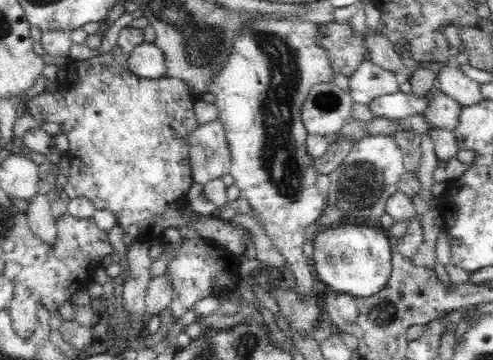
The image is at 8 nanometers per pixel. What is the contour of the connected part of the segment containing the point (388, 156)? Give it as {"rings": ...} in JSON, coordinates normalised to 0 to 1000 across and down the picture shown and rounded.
{"rings":[[[744,375],[720,394],[712,425],[669,481],[669,522],[661,547],[663,569],[677,569],[684,583],[712,603],[753,603],[769,614],[769,597],[777,597],[781,575],[801,542],[807,525],[809,492],[822,481],[817,467],[819,433],[805,406],[799,381],[781,375]]]}

